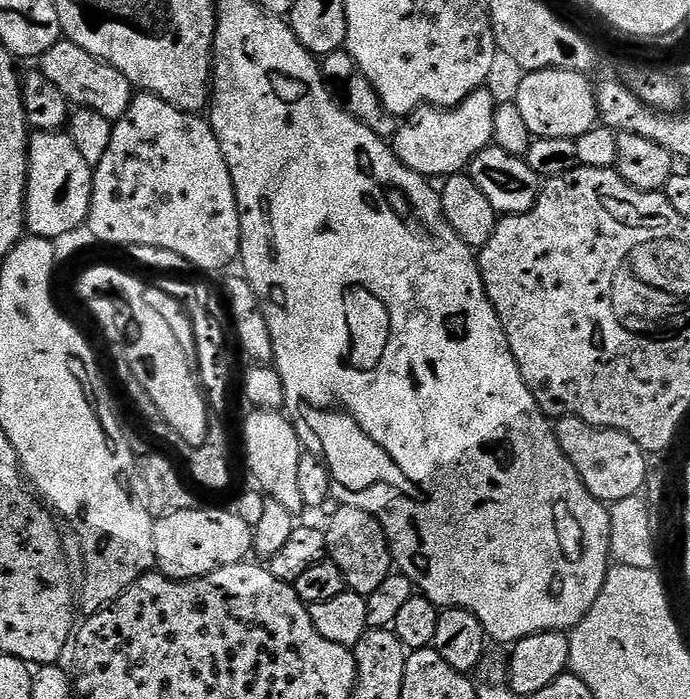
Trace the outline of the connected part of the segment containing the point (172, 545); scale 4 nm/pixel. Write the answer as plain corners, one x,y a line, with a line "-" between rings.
204,508
167,512
152,525
155,567
171,580
198,580
222,566
245,563
253,555
252,528
235,510

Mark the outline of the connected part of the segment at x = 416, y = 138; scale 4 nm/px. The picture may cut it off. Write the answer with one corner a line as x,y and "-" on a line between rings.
483,87
467,96
456,108
425,106
412,112
401,123
390,143
392,151
409,168
425,178
463,173
482,149
492,144
494,114
498,103

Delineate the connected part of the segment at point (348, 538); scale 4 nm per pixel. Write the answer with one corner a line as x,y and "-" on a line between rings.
343,507
338,514
326,520
326,531
328,559
333,560
338,570
342,570
345,585
365,598
374,594
394,568
384,527
373,516
366,514
366,510

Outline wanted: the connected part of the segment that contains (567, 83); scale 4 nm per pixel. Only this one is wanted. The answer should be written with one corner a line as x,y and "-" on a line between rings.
547,68
521,75
516,88
514,102
522,110
526,126
530,126
533,137
566,138
575,140
597,127
596,89
585,73
571,72
561,68

